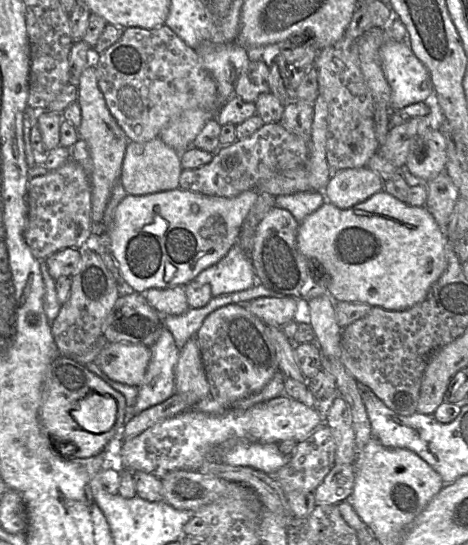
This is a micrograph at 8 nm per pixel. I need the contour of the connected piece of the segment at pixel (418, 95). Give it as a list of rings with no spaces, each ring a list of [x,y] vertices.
[[[387,40],[379,50],[381,66],[391,89],[389,106],[399,110],[425,102],[434,94],[431,75],[407,41]]]

